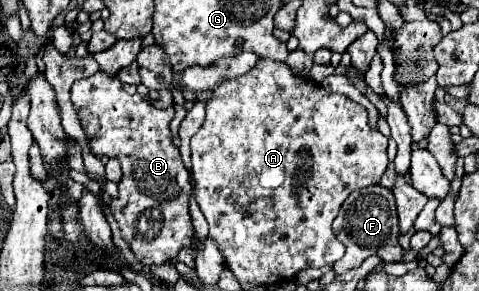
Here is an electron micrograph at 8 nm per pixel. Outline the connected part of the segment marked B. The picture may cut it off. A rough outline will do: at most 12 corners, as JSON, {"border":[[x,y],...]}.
{"border":[[97,71],[71,87],[121,163],[101,209],[143,265],[193,245],[173,107]]}

